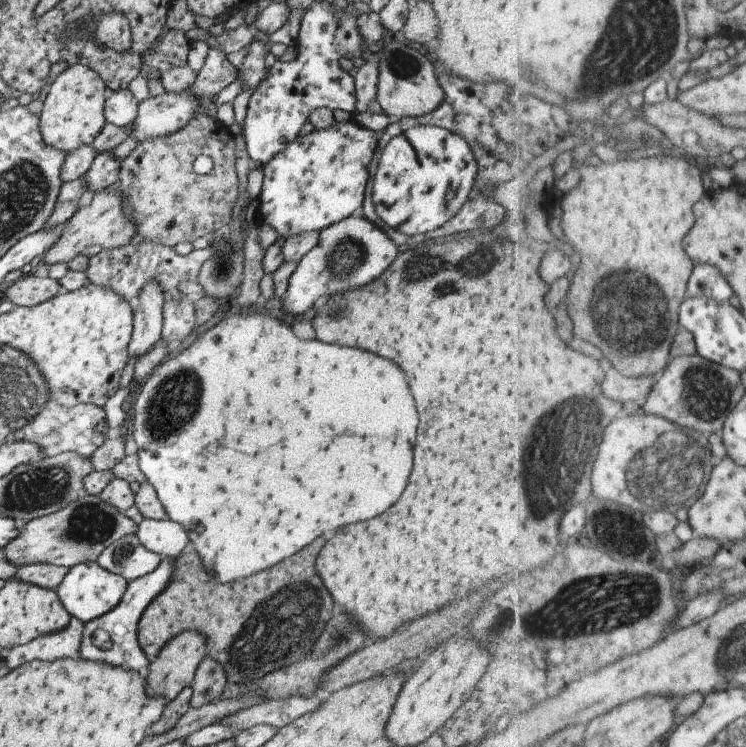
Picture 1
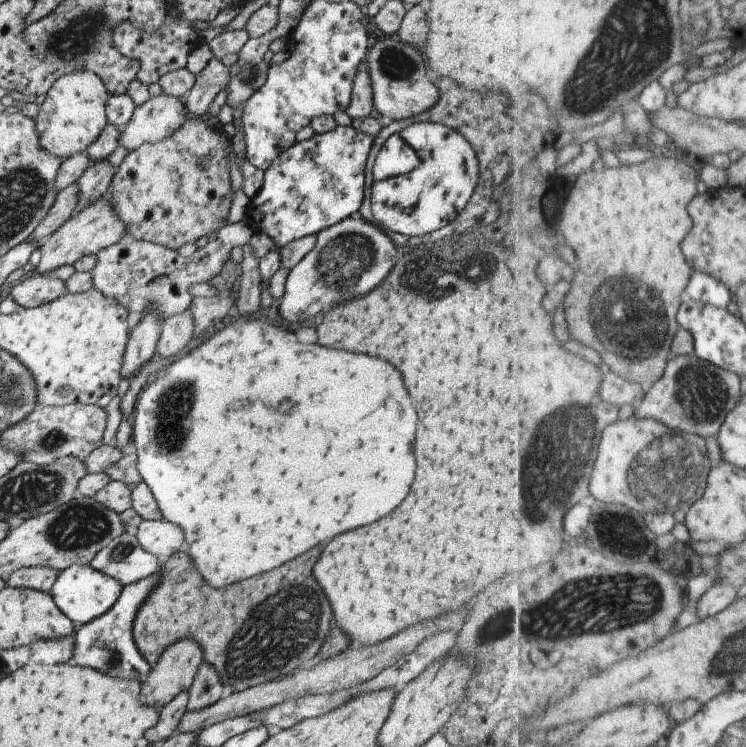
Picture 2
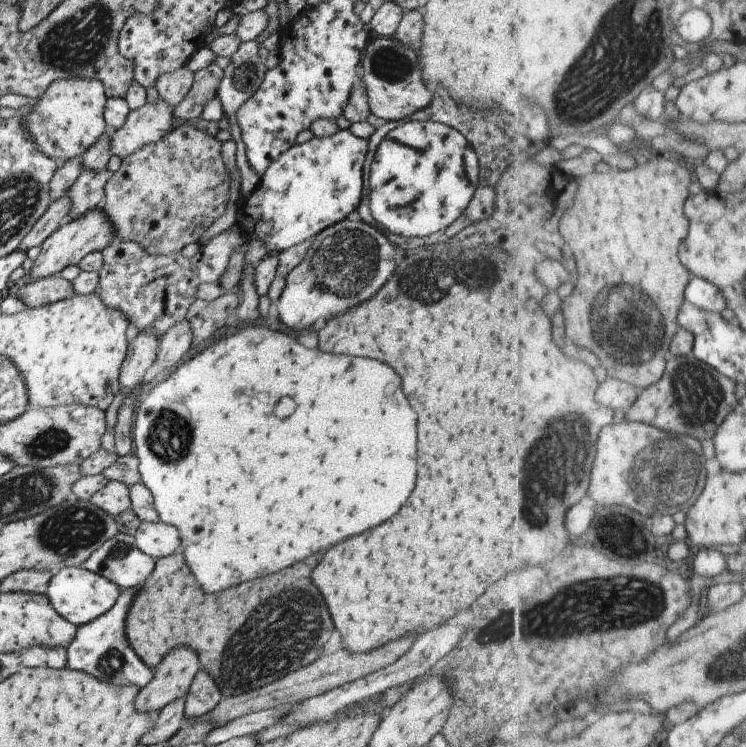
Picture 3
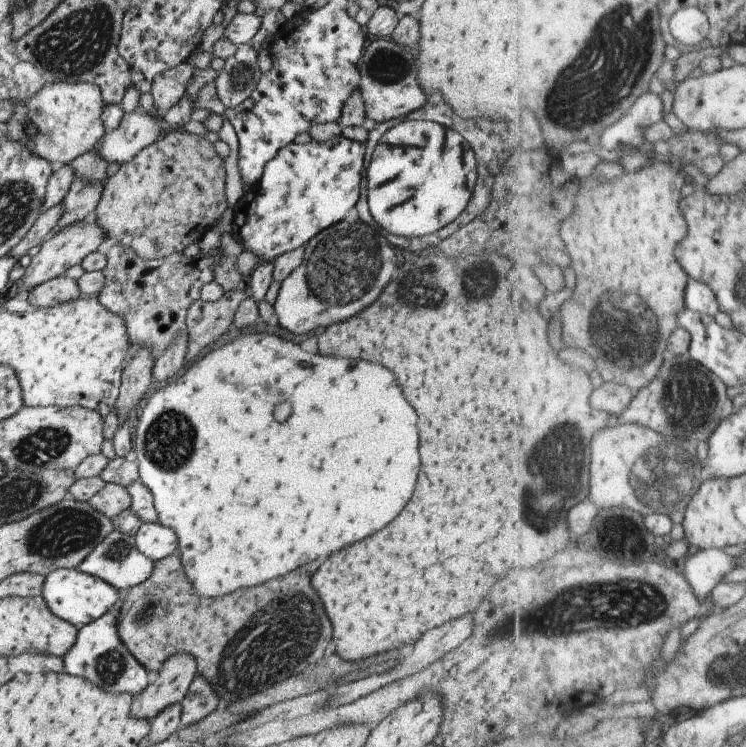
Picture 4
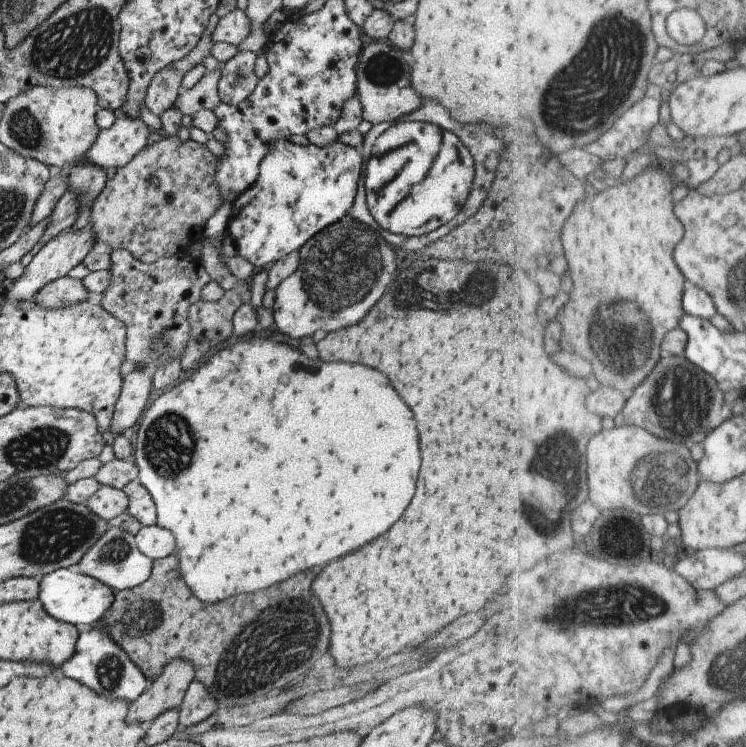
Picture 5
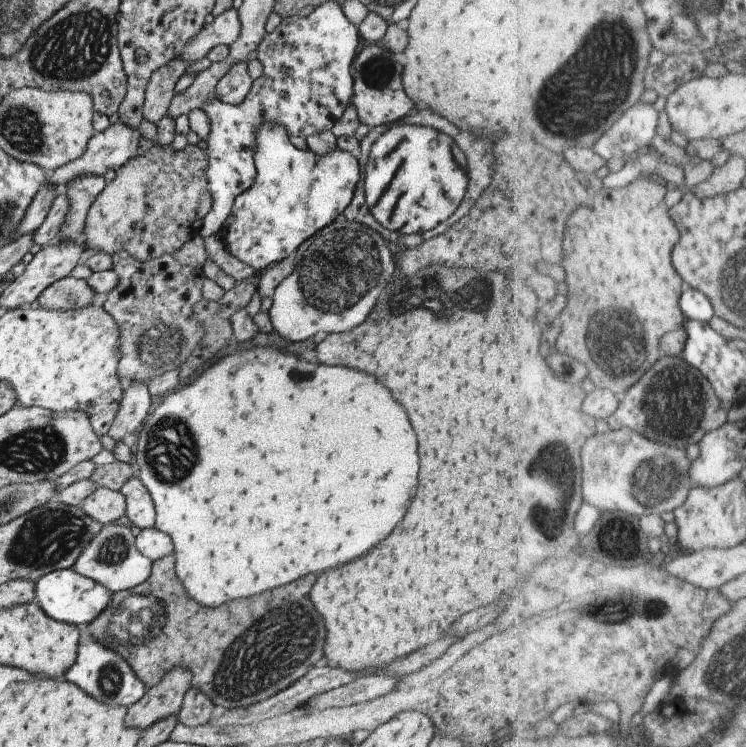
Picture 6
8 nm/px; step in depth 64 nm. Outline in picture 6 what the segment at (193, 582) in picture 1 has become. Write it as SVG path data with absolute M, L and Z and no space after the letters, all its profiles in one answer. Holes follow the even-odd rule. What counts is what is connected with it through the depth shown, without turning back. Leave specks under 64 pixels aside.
M173 553L165 555L163 558L155 560L150 566L150 575L137 586L132 589L122 590L112 593L110 596L109 604L94 618L87 628L89 629L89 635L85 639L95 639L103 646L110 648L113 652L119 653L132 668L132 671L139 677L139 680L144 684L145 688L152 687L159 682L159 679L173 667L188 668L191 677L191 687L195 687L197 690L203 692L206 697L211 699L214 705L223 706L223 708L234 709L239 707L246 707L250 704L262 701L263 699L272 697L280 690L283 690L286 686L293 684L297 678L301 678L321 656L323 656L323 640L325 640L325 626L323 626L323 620L319 618L317 610L313 608L307 592L311 588L311 584L315 582L315 574L307 574L303 580L299 582L293 582L293 584L287 584L287 586L279 586L277 590L267 590L265 594L259 594L259 596L253 596L253 598L237 598L233 602L233 624L231 624L231 602L229 604L220 604L219 606L209 607L201 606L197 604L188 594L185 594L185 590L181 588L181 583L178 581L177 575L174 571ZM231 638L237 642L235 646L231 644Z

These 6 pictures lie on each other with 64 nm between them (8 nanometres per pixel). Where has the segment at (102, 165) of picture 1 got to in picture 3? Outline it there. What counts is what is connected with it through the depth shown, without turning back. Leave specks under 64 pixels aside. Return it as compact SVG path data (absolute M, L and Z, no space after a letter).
M83 169L68 188L70 211L64 222L79 217L89 209L99 207L104 200L104 186L112 172L108 169L90 171Z

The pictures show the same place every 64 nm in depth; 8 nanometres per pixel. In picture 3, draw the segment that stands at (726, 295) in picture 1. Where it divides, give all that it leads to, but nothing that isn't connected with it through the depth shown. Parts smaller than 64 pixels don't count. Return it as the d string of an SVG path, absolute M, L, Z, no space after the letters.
M694 275L688 284L686 300L705 311L719 313L727 308L727 299L725 300L721 287L698 275Z

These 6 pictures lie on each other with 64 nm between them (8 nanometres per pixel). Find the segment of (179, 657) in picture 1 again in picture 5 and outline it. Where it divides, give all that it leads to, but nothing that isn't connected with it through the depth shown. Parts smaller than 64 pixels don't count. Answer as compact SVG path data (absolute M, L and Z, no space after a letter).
M171 659L161 674L149 681L145 690L128 704L125 722L146 727L158 714L178 707L193 679L194 670L190 662Z

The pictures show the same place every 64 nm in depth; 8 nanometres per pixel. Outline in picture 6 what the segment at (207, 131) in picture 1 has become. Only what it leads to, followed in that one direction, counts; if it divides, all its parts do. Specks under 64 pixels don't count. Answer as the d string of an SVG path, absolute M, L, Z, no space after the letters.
M187 144L181 150L174 150L171 145L154 145L145 150L143 154L132 156L123 166L114 169L115 176L110 182L103 187L103 190L95 197L95 200L88 208L86 219L84 222L84 236L83 244L86 248L97 249L98 251L106 252L112 255L115 251L125 250L135 260L145 262L156 259L161 255L172 255L177 249L184 245L189 239L198 234L202 225L204 216L211 210L212 198L210 197L210 190L207 188L206 166L208 165L208 158L206 152L198 148L197 145Z

